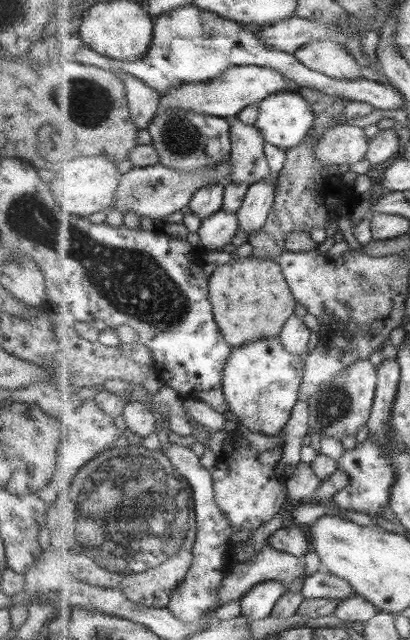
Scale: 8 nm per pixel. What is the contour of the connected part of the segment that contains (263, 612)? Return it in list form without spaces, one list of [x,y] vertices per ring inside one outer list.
[[[265,581],[255,585],[241,599],[242,615],[253,619],[253,622],[269,617],[285,592],[286,584],[279,581]]]

